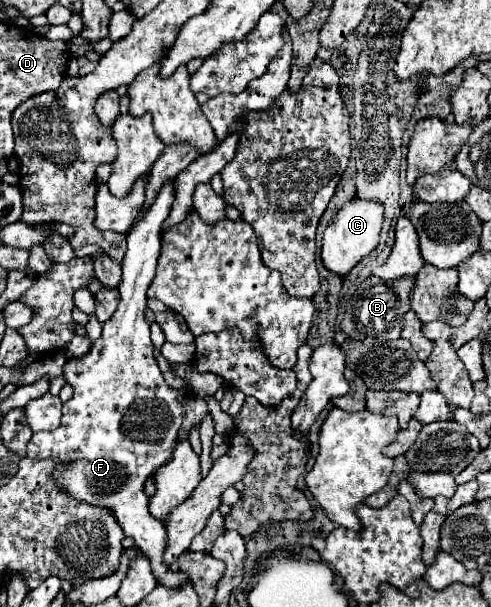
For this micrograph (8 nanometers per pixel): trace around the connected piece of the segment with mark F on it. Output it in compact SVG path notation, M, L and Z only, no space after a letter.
M169 182L155 200L155 206L147 210L147 214L131 226L127 234L127 252L121 262L123 276L119 284L121 292L121 304L117 312L111 316L109 322L103 324L103 336L95 340L93 348L87 356L79 360L67 360L63 366L65 380L75 388L75 394L69 402L63 404L63 420L61 426L53 432L37 432L33 434L29 446L27 446L27 458L55 458L61 462L57 472L57 484L67 490L73 498L85 500L93 506L105 506L113 510L117 522L123 526L125 536L131 536L137 544L137 548L151 560L153 576L159 584L167 588L179 588L185 582L189 582L189 576L181 570L173 572L167 564L163 564L163 552L167 548L167 530L165 524L149 514L149 496L145 494L145 480L161 466L165 466L175 450L177 444L177 432L183 422L183 402L189 396L183 390L173 390L163 380L163 374L159 370L159 364L153 356L153 344L149 338L149 322L145 320L145 308L147 308L147 288L151 280L155 278L155 266L161 250L161 224L171 212L171 202L175 198L173 194L173 182Z

